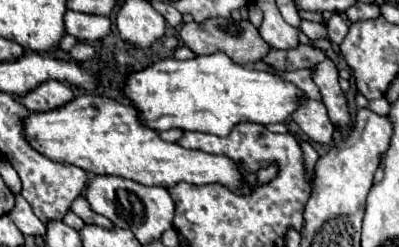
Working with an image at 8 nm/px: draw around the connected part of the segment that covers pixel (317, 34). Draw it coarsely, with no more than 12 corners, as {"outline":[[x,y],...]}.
{"outline":[[302,21],[300,31],[308,39],[328,37],[322,23]]}

